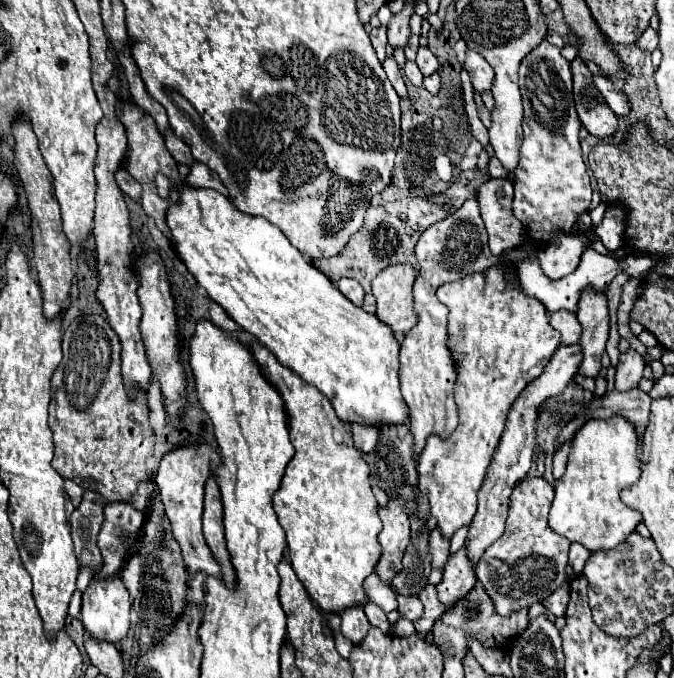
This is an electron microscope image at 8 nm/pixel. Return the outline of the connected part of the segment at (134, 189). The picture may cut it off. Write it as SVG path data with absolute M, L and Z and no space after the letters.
M119 169L115 173L115 181L117 181L121 193L125 193L127 197L131 197L131 199L139 199L141 197L141 185L137 185L137 181L125 169Z

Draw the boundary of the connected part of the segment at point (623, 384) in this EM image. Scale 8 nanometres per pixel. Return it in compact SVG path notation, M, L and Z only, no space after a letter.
M629 349L627 353L619 355L617 373L615 373L615 389L627 391L627 389L637 387L637 383L643 377L643 367L645 367L645 361L635 349Z

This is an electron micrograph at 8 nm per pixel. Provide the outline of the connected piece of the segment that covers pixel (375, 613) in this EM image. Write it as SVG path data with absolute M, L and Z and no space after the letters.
M367 603L367 605L363 607L363 611L365 611L365 615L367 615L367 619L369 619L371 627L379 627L383 633L389 633L391 625L389 625L389 621L387 621L385 613L383 613L383 611L381 611L377 605Z

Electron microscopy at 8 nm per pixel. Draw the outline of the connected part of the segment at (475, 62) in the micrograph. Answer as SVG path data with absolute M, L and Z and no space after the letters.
M467 49L467 57L465 57L465 63L463 67L467 69L469 77L471 77L471 83L475 87L475 91L483 93L483 91L489 91L491 89L491 83L493 83L493 69L491 65L475 51Z

